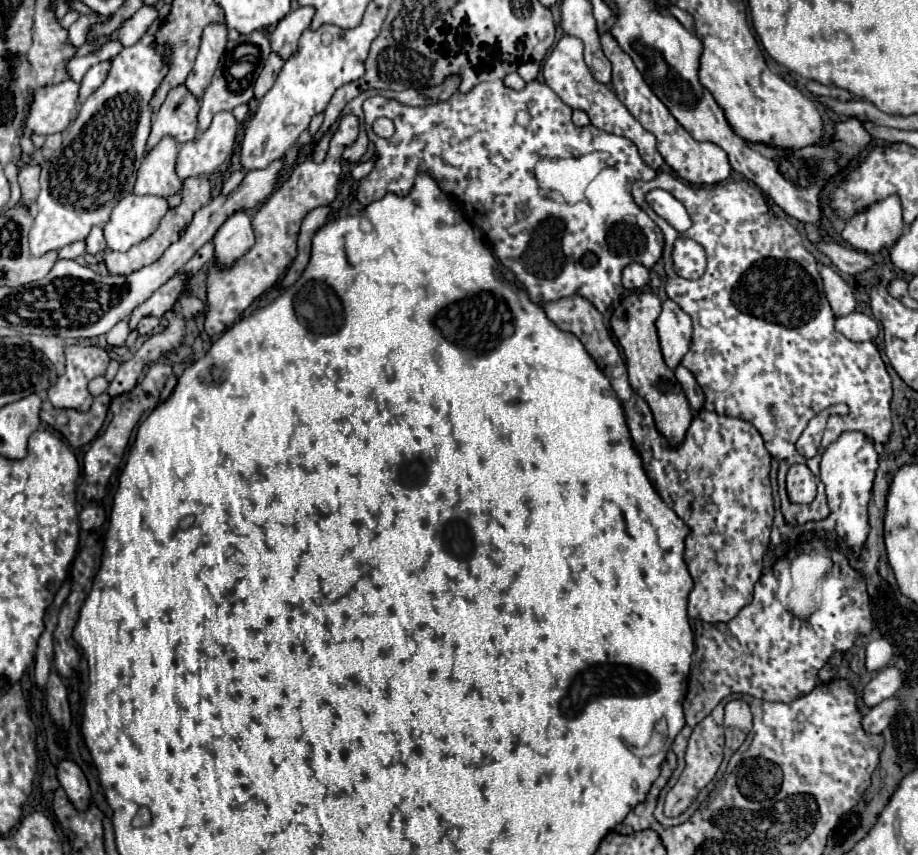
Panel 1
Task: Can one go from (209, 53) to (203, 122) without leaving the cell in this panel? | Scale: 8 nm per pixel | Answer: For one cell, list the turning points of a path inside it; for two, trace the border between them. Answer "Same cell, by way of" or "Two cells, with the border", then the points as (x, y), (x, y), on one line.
Two cells, with the border (199, 99), (201, 99), (203, 93), (205, 92), (205, 89), (210, 85), (211, 79), (213, 78), (215, 71), (217, 71), (217, 67), (221, 65)

